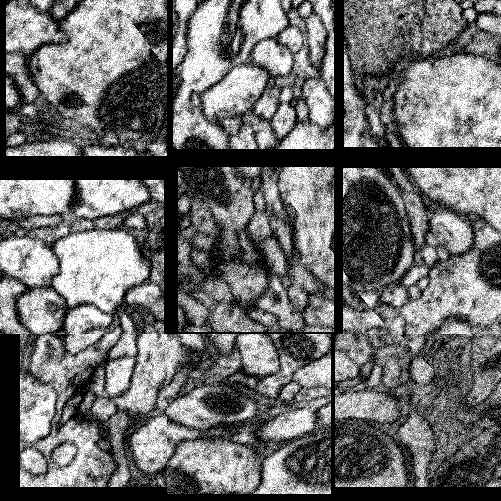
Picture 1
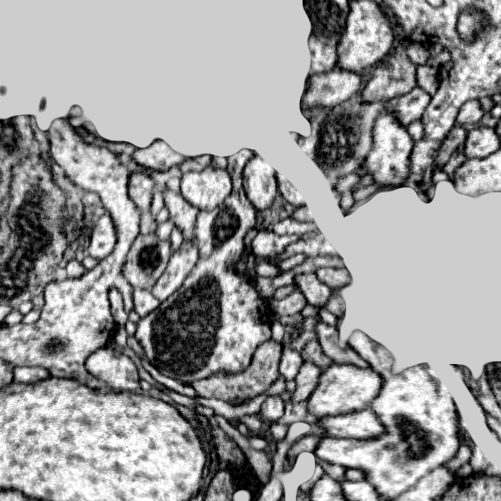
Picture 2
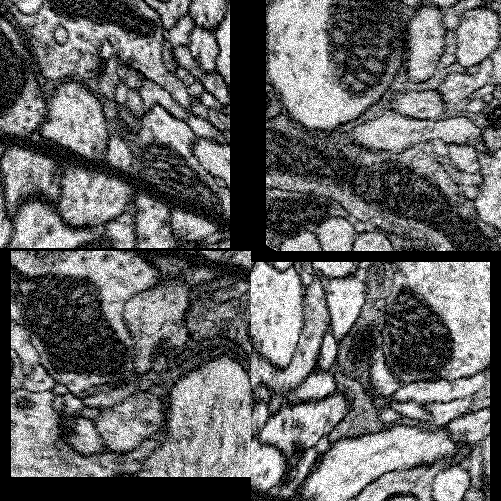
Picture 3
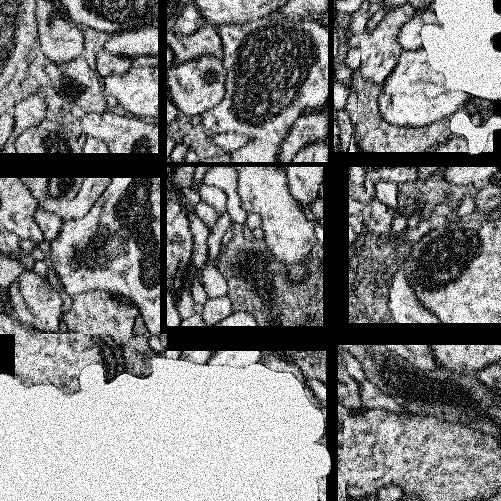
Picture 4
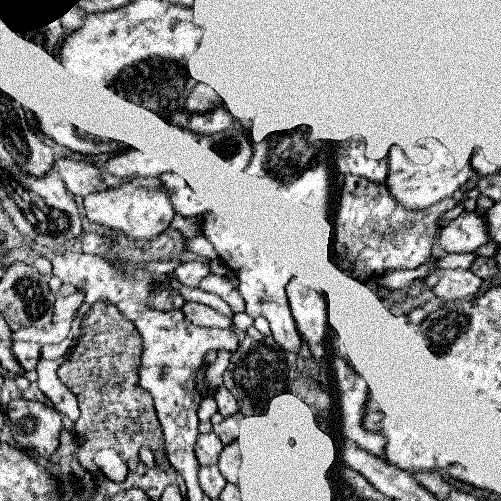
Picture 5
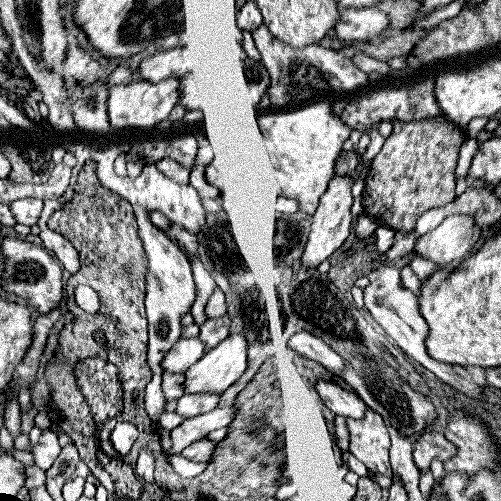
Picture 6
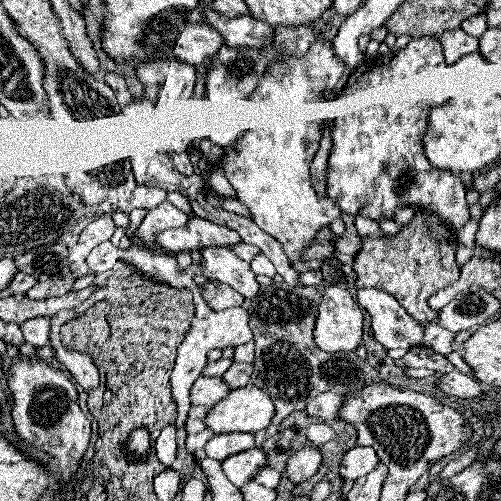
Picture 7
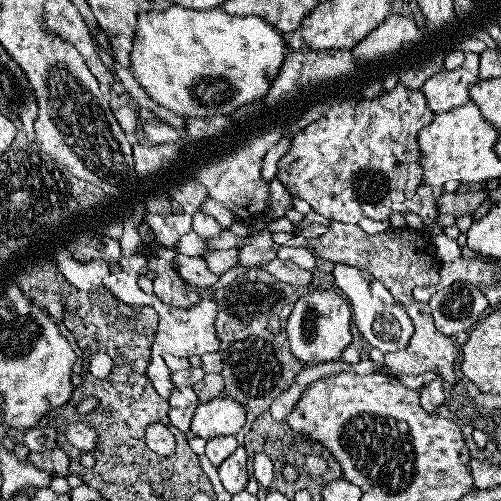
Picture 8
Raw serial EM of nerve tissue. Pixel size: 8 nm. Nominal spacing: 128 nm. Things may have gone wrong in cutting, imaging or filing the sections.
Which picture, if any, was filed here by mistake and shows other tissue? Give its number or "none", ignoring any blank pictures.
none

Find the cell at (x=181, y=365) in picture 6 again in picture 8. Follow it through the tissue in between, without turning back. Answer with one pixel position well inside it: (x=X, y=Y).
(x=183, y=397)

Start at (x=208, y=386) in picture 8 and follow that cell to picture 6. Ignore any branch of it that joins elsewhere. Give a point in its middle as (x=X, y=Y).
(x=215, y=333)

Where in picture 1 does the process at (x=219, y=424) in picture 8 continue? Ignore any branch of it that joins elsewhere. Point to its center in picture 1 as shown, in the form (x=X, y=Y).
(x=236, y=92)

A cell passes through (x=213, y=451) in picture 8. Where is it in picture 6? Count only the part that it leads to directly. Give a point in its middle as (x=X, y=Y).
(x=188, y=406)

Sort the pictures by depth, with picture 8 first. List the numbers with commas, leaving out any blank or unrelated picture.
8, 7, 6, 5, 4, 3, 2, 1

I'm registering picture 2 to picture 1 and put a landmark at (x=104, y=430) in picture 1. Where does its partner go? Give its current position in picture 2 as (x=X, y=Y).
(x=408, y=35)

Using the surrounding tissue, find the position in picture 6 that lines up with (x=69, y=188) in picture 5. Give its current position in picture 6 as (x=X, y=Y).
(x=85, y=106)

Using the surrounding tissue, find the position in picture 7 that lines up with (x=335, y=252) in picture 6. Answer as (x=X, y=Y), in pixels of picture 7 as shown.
(x=359, y=324)

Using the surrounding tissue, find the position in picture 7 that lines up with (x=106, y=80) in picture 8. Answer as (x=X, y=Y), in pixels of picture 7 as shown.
(x=91, y=41)

